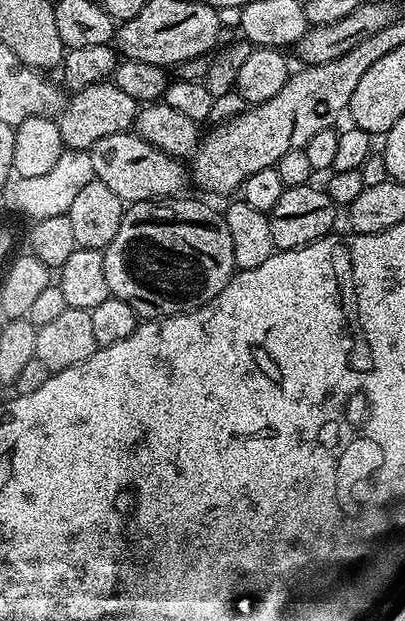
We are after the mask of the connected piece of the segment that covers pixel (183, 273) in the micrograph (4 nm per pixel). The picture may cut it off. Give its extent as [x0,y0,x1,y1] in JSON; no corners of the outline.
[102,198,237,318]

